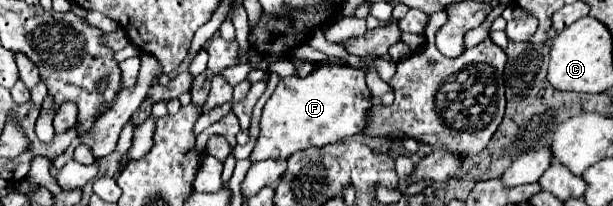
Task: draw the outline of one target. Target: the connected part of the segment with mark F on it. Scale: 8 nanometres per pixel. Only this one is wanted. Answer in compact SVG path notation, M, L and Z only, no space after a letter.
M318 65L318 69L314 69L306 77L286 76L278 83L272 97L266 101L260 121L258 143L250 159L252 163L262 159L288 159L296 151L308 147L324 147L328 143L342 141L364 129L364 113L368 107L370 107L370 91L366 87L366 73L350 65Z

